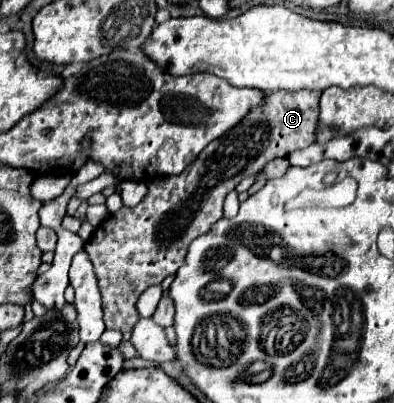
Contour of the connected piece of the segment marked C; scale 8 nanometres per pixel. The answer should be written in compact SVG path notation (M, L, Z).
M306 89L268 93L264 107L254 107L244 123L212 141L180 175L150 181L150 191L142 203L108 215L94 229L84 251L98 277L106 329L116 329L120 333L132 331L138 321L134 305L140 293L150 285L160 285L164 277L180 269L188 245L222 217L224 197L234 191L244 177L260 173L262 167L276 157L286 157L314 143L318 99L320 91Z

